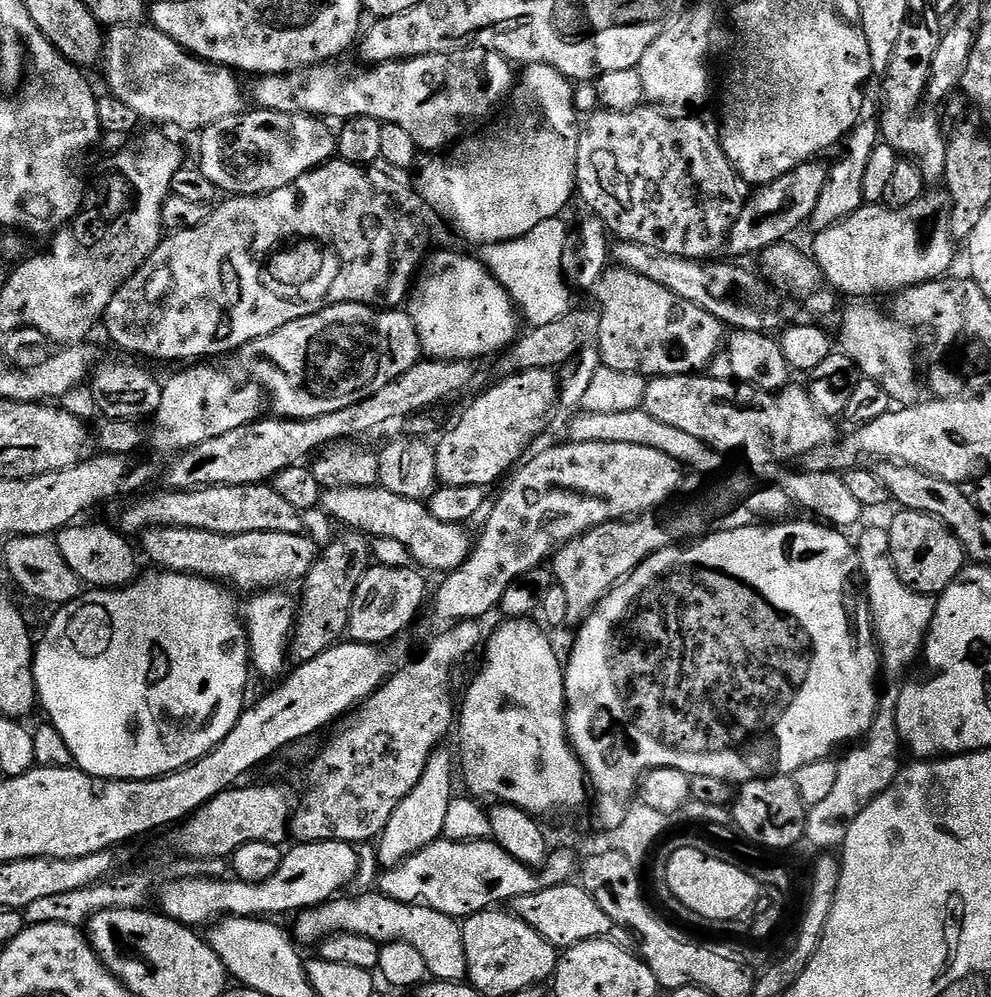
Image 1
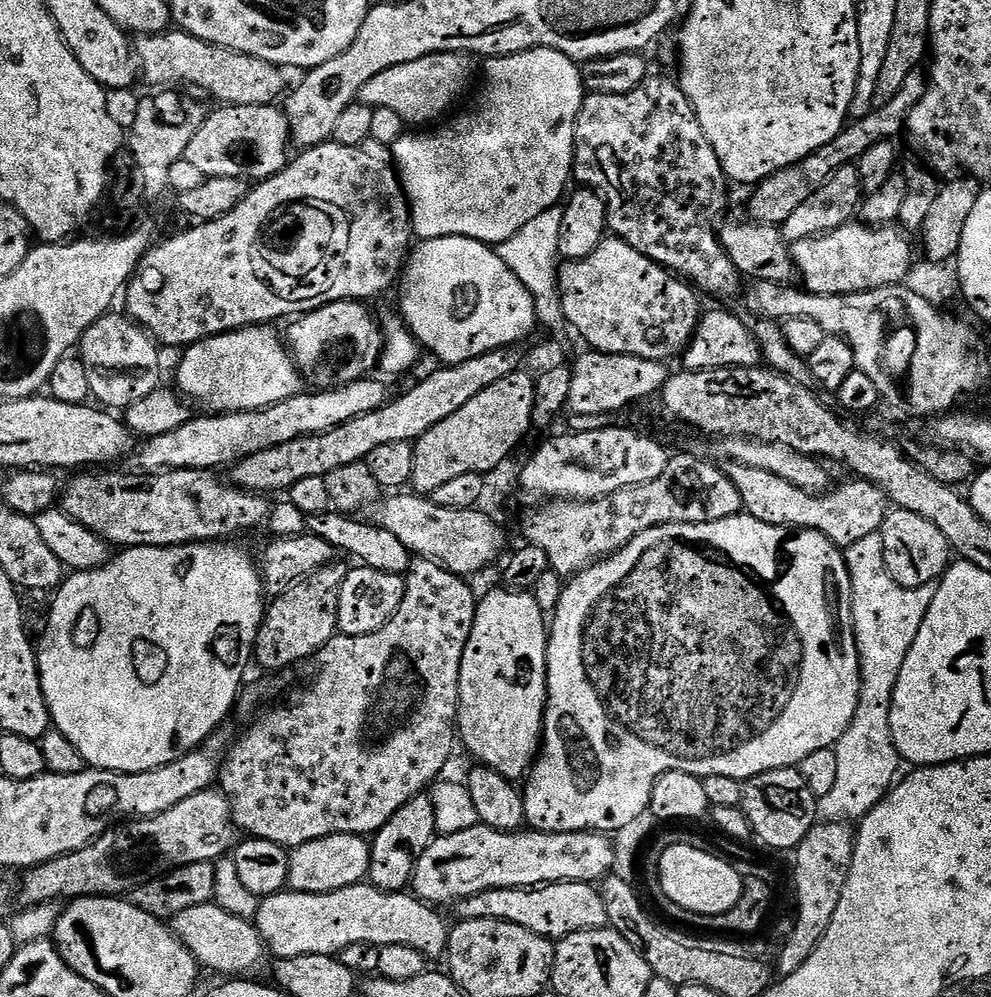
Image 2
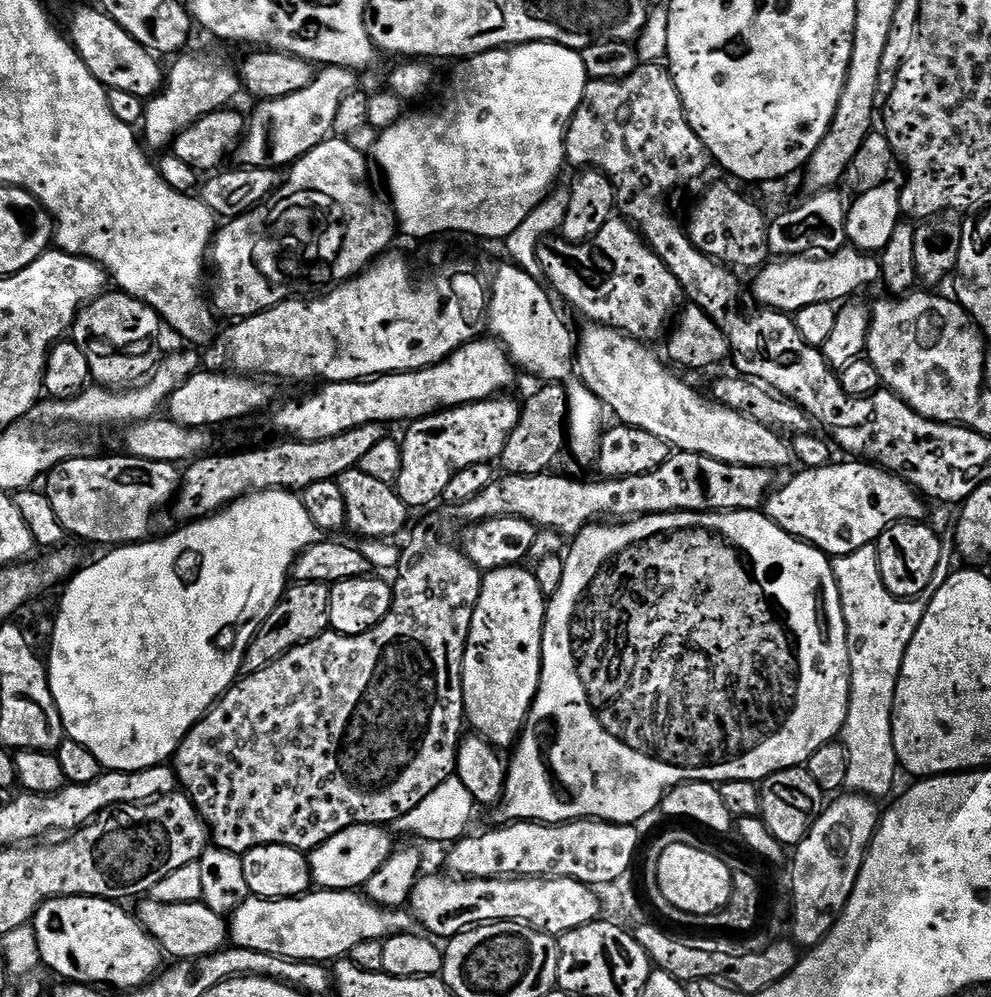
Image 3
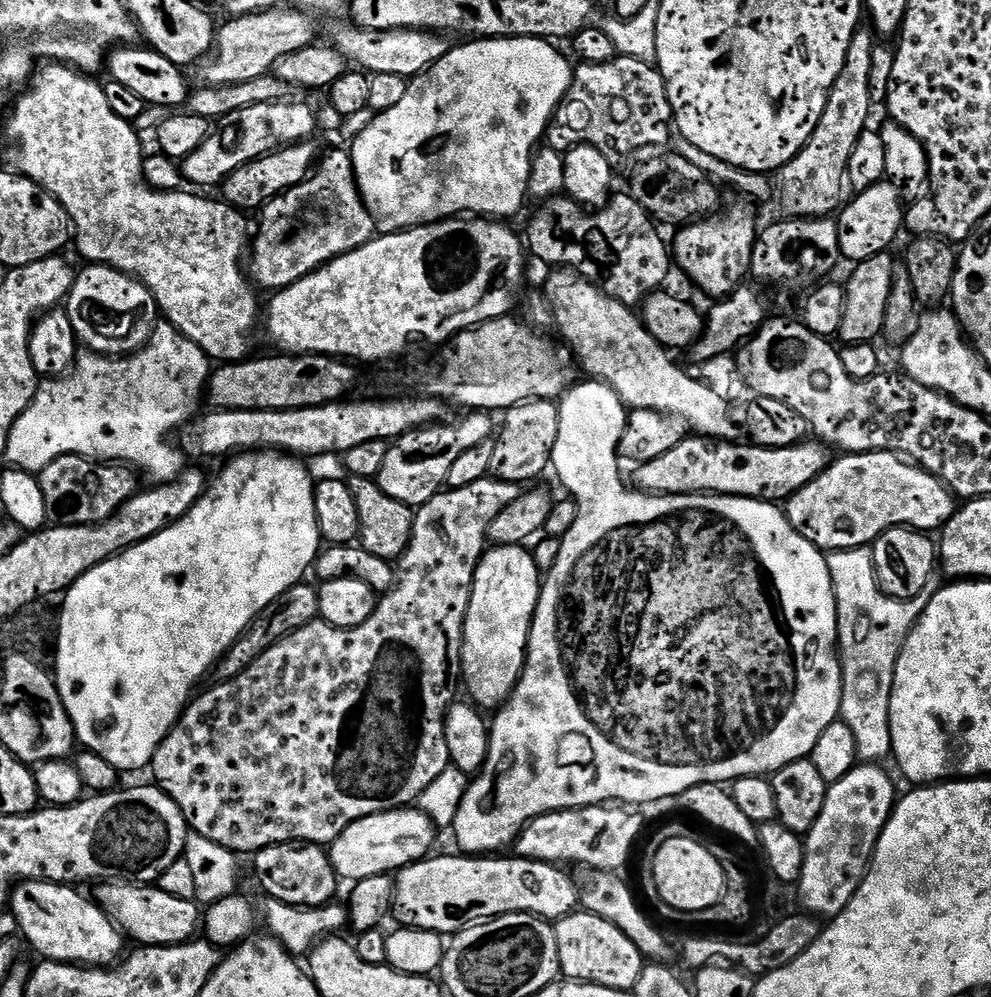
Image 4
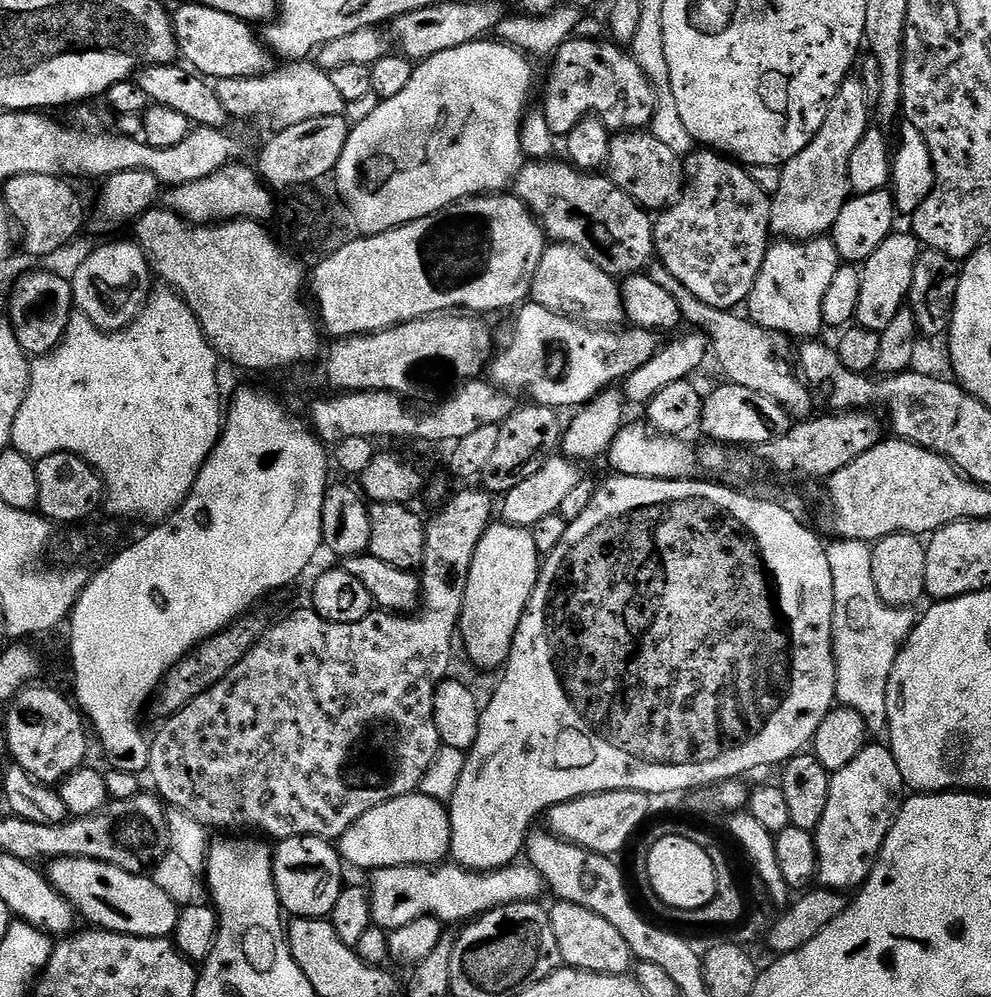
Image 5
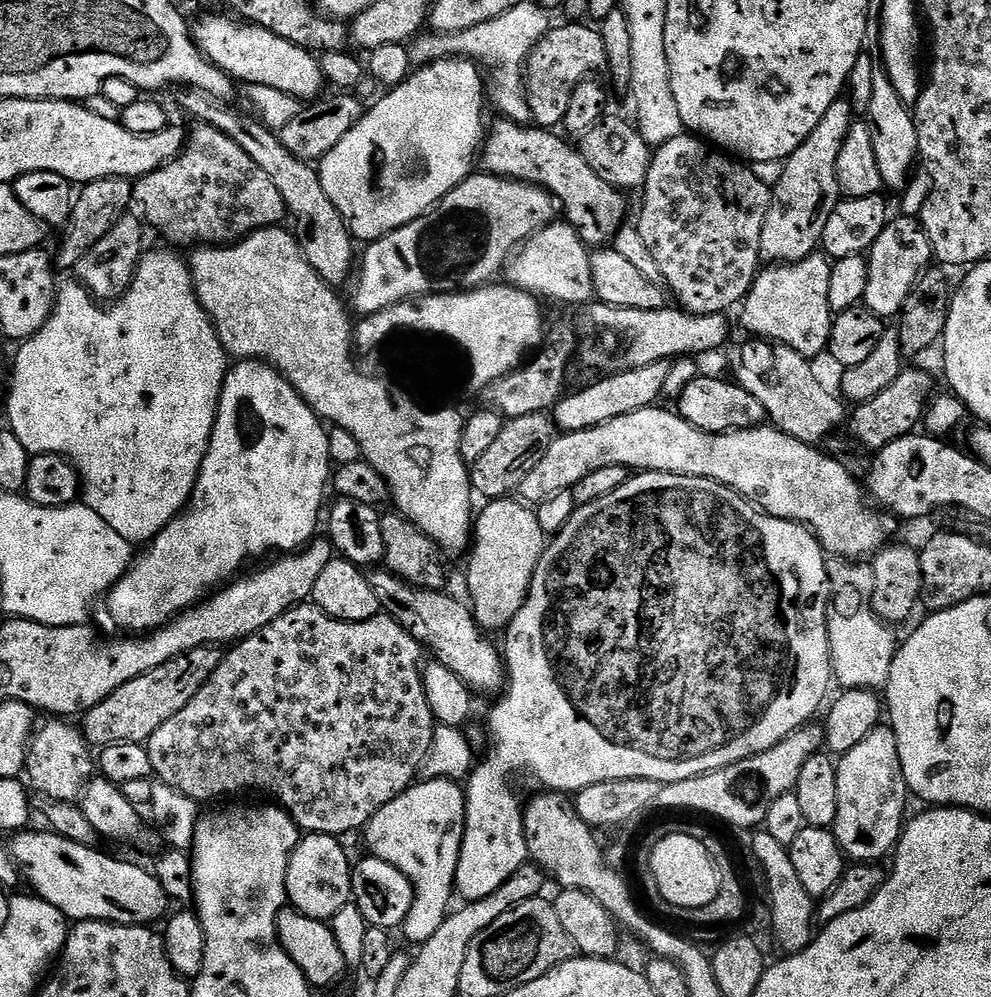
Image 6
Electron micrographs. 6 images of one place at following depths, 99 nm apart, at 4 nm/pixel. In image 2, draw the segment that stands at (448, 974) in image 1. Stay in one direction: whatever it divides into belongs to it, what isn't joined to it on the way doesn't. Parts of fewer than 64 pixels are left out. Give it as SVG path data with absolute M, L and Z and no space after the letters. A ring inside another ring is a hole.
M371 882L351 884L333 892L294 892L285 890L276 892L272 896L261 899L256 919L256 929L264 939L264 947L273 957L285 960L298 958L302 954L326 954L339 957L346 946L359 944L373 944L375 948L393 948L394 946L410 946L410 950L418 950L425 958L432 956L443 957L448 951L449 925L444 925L444 920L439 916L433 905L409 894L402 892L383 892L372 885Z

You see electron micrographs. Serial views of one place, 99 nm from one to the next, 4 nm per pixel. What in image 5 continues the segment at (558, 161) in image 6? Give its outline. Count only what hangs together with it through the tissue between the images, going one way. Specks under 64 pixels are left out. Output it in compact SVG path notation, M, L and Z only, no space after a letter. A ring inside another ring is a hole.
M567 162L552 163L525 163L514 181L514 194L540 221L545 237L572 244L614 278L643 273L653 263L656 250L653 217L607 175L581 172Z

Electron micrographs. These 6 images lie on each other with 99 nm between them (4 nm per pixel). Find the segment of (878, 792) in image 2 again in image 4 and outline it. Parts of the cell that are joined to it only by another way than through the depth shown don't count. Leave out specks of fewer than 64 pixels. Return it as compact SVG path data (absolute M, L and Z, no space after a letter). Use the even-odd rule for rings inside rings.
M843 548L827 553L838 618L838 655L842 670L839 719L854 733L856 755L864 762L884 762L892 756L890 694L902 646L926 610L928 600L899 600L888 596L876 580L872 549Z

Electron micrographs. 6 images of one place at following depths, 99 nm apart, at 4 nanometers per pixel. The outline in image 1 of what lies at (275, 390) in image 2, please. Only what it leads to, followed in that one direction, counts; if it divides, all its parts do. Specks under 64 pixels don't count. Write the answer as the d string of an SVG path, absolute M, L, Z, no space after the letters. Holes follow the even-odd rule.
M196 362L181 367L184 368L181 372L163 381L162 402L154 417L156 433L150 436L150 444L158 451L179 454L193 448L195 444L230 434L230 430L238 430L238 426L246 426L253 420L261 419L260 407L266 404L261 389L255 383L244 384L239 388L230 373L206 364L209 363Z

